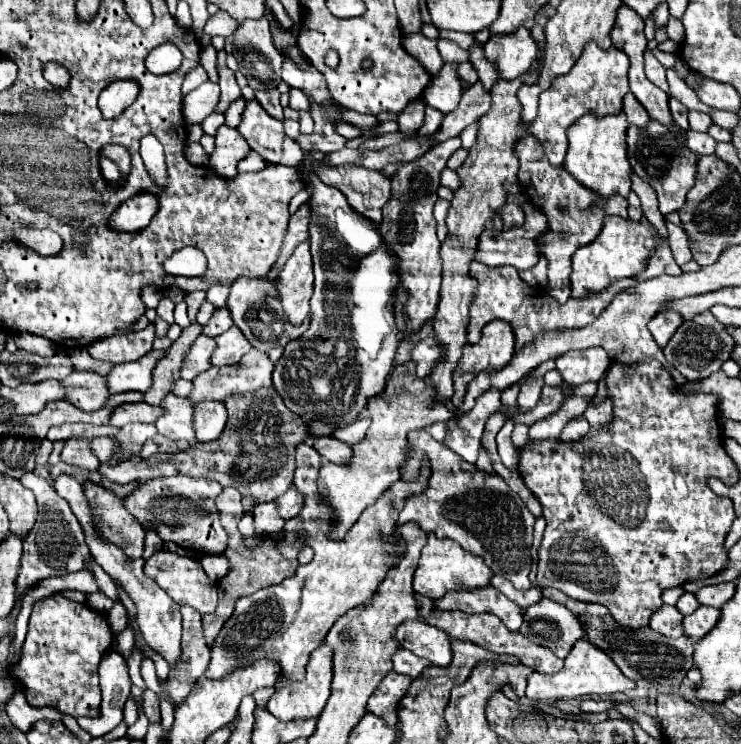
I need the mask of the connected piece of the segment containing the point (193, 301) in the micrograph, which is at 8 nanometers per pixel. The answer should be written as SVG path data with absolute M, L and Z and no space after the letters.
M194 291L194 293L190 293L190 295L184 297L184 301L188 303L188 317L190 317L190 321L196 319L196 313L198 313L200 305L204 303L204 299L206 299L204 291Z

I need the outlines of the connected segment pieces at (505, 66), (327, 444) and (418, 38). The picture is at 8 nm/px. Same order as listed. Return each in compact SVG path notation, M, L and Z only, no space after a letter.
M526 27L508 35L492 35L484 45L486 57L496 63L504 79L516 79L526 73L538 55L538 45Z
M314 437L312 445L324 459L336 463L336 465L348 465L352 457L352 447L334 439L334 437Z
M414 33L414 35L404 35L404 47L408 49L410 55L414 55L418 61L424 63L424 67L428 71L432 71L432 75L436 75L444 61L436 49L436 41L424 37L422 33Z

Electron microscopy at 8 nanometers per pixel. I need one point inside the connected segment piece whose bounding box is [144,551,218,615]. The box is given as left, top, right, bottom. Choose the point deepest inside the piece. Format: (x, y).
(183, 578)

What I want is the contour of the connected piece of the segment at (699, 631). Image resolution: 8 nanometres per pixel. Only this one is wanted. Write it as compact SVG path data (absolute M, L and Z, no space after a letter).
M700 605L692 615L684 617L684 633L690 637L704 637L720 621L720 609Z

